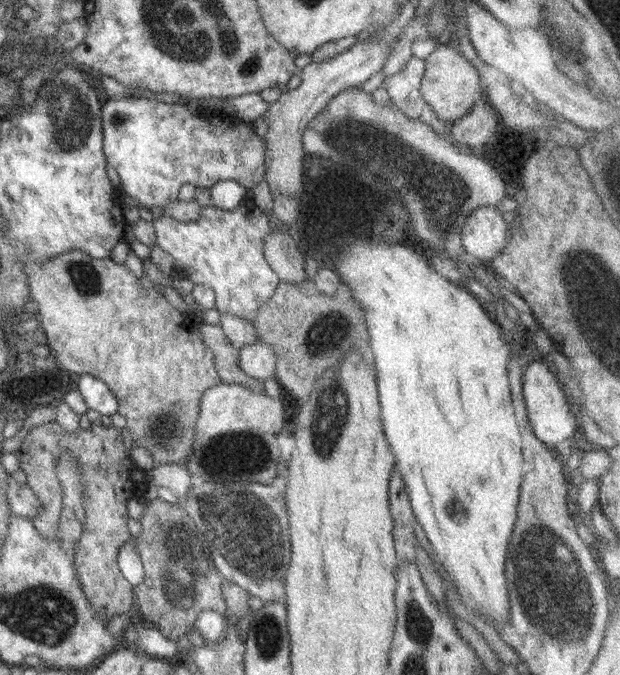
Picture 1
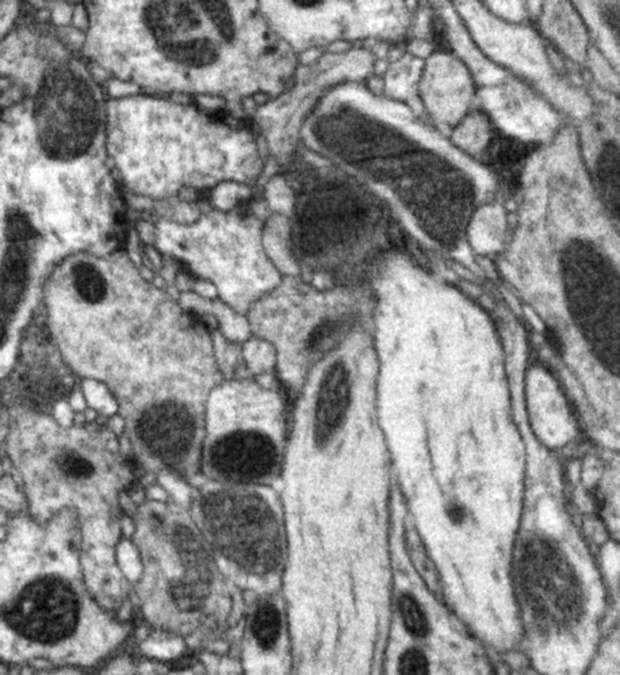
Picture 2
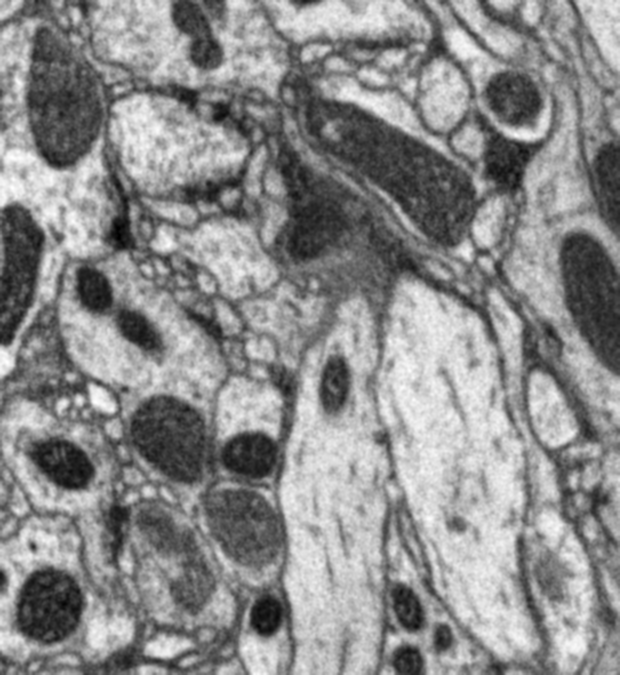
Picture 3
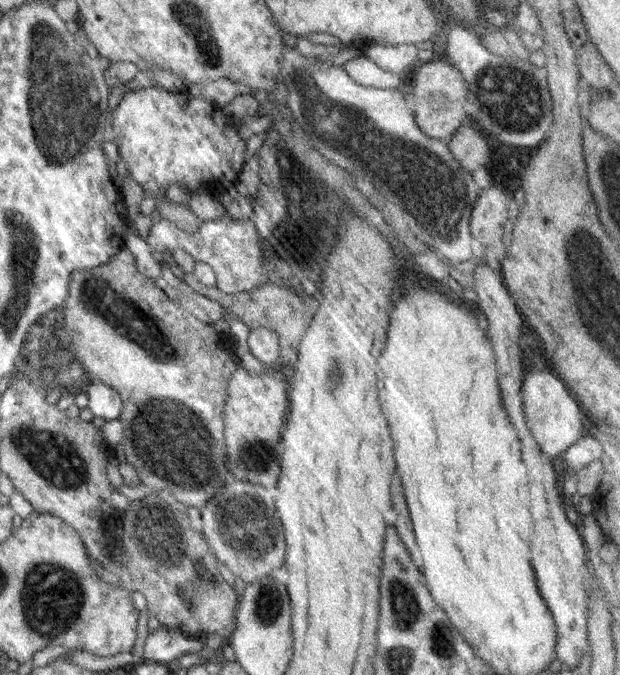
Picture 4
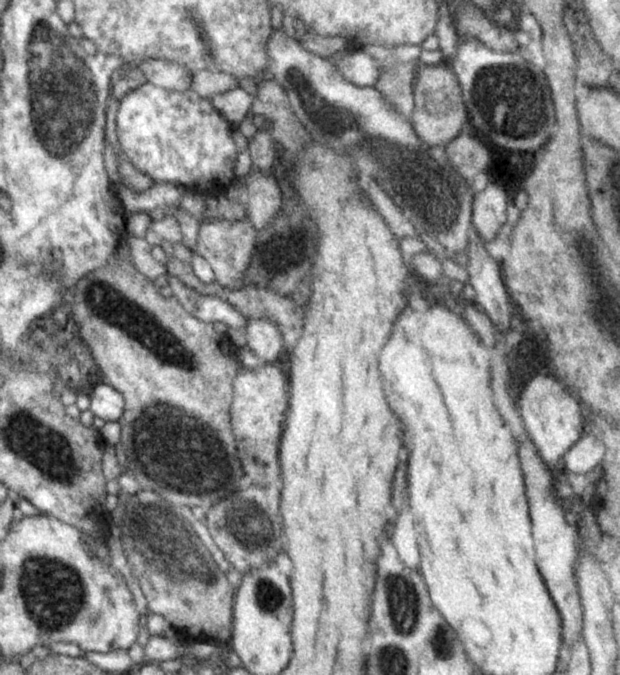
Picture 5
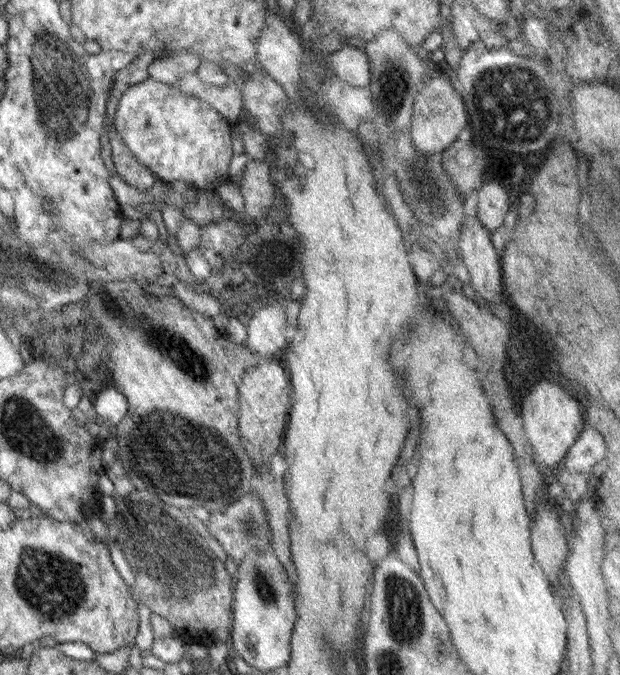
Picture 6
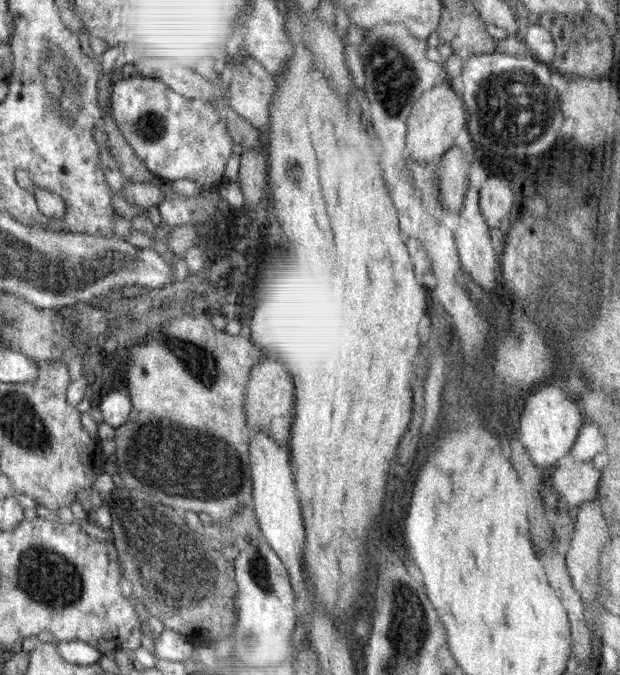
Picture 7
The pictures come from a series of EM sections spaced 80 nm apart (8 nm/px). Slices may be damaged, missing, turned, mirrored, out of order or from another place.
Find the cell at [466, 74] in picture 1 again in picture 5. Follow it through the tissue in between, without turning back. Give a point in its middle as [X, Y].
[440, 112]

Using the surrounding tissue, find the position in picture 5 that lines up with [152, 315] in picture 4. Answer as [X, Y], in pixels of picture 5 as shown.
[152, 315]

